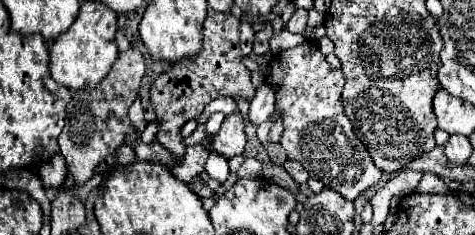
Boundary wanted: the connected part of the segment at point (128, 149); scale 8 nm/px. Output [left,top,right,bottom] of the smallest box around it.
[115,145,135,165]

